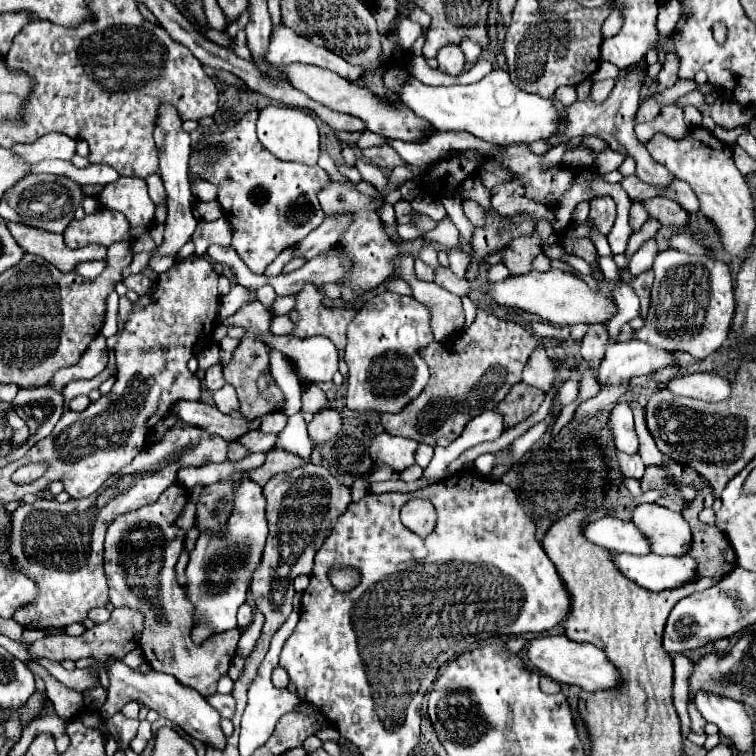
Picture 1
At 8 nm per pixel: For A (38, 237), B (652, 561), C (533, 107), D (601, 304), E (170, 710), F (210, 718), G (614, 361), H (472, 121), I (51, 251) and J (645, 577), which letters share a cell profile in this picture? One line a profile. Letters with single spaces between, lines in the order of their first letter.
A I
B J
C H
D
E F
G

